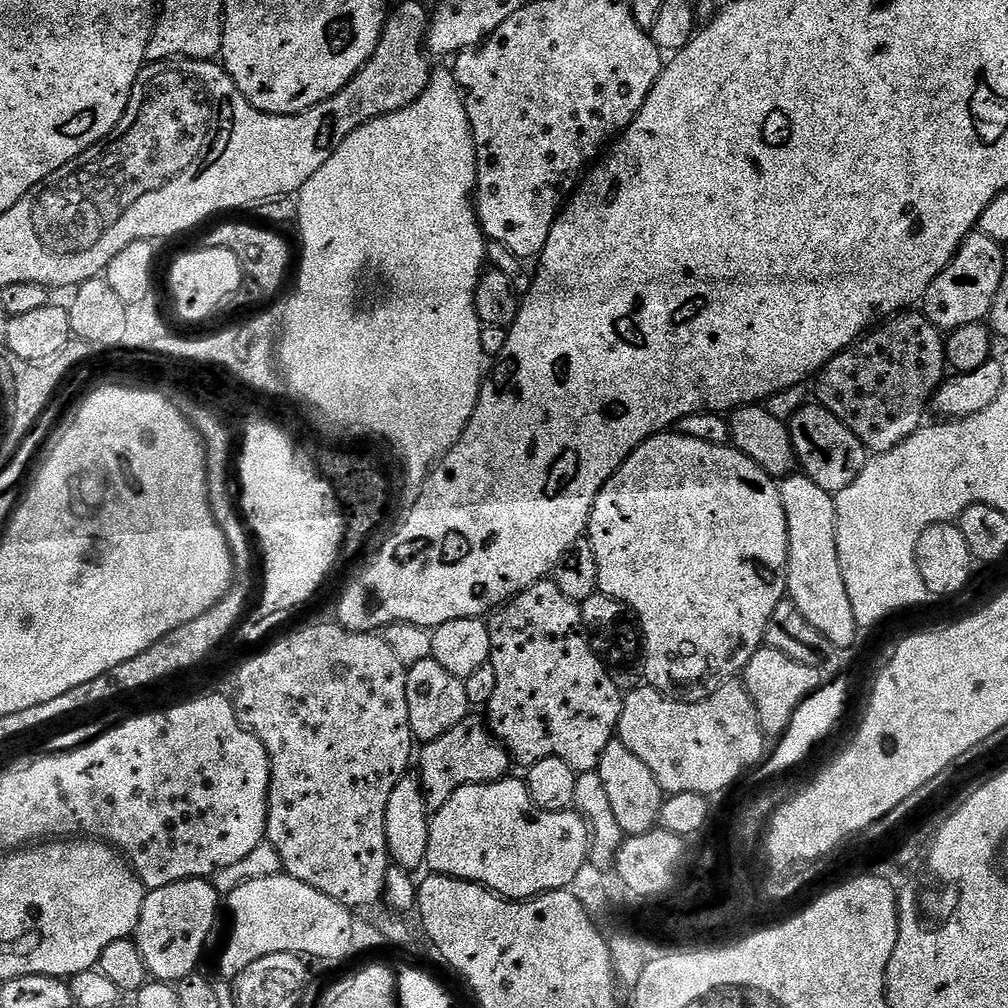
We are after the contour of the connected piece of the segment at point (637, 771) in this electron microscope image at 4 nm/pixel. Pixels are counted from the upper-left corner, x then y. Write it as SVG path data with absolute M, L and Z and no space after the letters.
M614 738L602 754L598 771L602 782L606 782L614 818L618 818L618 826L622 826L625 837L646 834L659 825L666 794L658 786L650 766L646 766L638 754L631 752L619 738Z

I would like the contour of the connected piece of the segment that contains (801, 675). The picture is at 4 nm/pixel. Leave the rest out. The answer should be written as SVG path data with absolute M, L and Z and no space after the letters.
M762 646L754 654L754 658L750 658L747 668L744 669L742 683L748 689L750 698L758 710L760 729L763 730L765 737L779 738L790 726L802 701L808 699L813 692L817 692L826 683L826 678L810 666L802 666L802 662L786 658L782 650Z

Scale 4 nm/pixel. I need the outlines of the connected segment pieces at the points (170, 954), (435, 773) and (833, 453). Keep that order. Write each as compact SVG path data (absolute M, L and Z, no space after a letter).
M193 878L174 882L170 886L151 889L145 895L140 921L134 933L134 939L142 958L148 967L149 977L156 982L175 982L193 975L200 964L200 955L204 952L204 943L216 924L216 911L222 908L222 896L207 879Z
M468 715L465 720L458 722L458 726L446 730L446 734L427 741L421 747L424 748L421 752L419 749L418 775L429 813L434 814L442 810L442 806L450 802L452 795L462 790L462 786L493 784L495 780L505 779L511 773L508 771L514 768L514 761L508 755L508 749L492 735L487 723L476 716L479 715Z
M809 402L802 410L798 410L798 414L794 414L788 424L788 429L799 471L818 482L822 490L833 494L841 492L854 482L854 478L858 478L858 474L862 474L862 466L866 466L870 455L868 449L843 422L834 418L834 414L830 414L830 410L823 408L819 402Z

